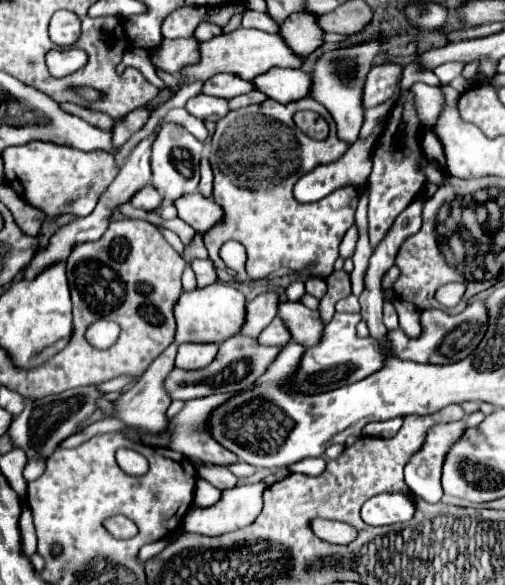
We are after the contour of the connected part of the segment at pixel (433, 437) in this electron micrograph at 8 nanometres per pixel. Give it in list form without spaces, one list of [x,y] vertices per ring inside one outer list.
[[[463,420],[437,424],[433,430],[429,430],[421,450],[415,452],[405,466],[405,484],[415,496],[423,498],[429,504],[437,504],[441,500],[441,462],[445,458],[445,450],[449,450],[449,446],[463,434],[463,430]]]

